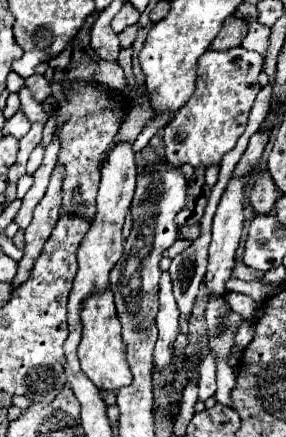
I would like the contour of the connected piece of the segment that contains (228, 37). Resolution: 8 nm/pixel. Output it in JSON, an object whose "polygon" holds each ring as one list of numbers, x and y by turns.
{"polygon":[[228,16,228,20,224,20,224,26,218,32,218,36,214,38,210,48,228,50,228,48,240,46,242,38,246,36,246,32,248,32,248,26,246,26,244,20,240,20,238,16]]}

